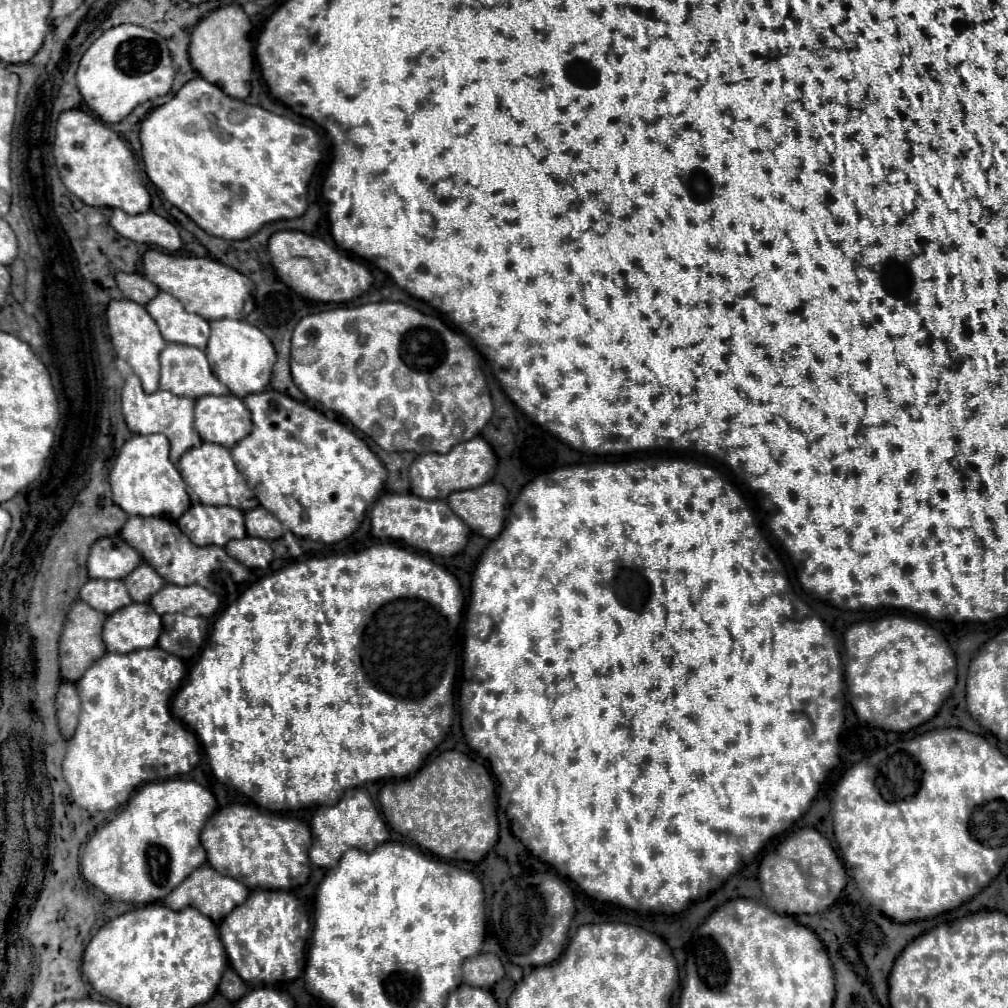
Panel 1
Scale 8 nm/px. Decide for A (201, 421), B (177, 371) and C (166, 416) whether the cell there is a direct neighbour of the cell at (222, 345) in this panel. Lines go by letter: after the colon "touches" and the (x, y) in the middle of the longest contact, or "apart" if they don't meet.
A: touches (236, 395)
B: touches (214, 374)
C: apart

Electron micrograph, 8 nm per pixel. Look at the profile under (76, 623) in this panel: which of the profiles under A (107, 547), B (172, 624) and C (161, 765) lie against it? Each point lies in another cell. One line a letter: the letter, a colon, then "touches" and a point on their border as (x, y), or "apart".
A: apart
B: apart
C: touches (90, 666)

